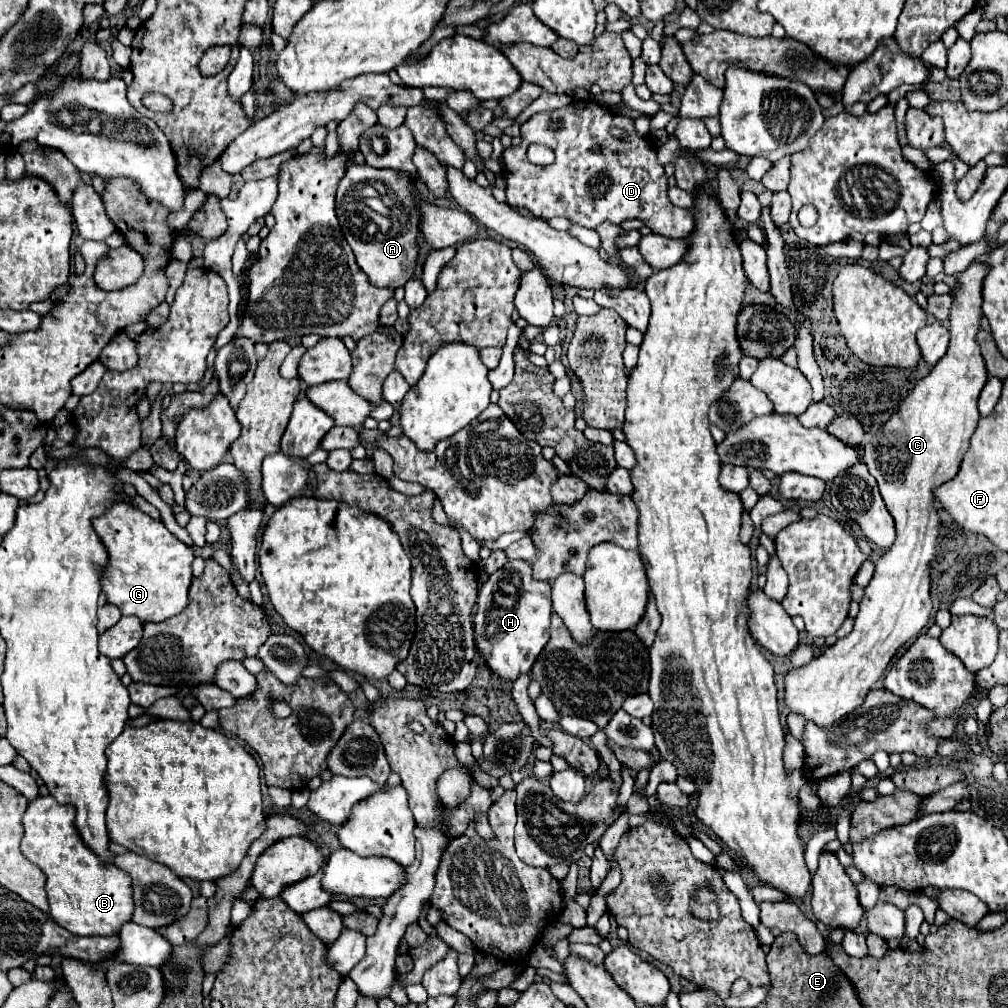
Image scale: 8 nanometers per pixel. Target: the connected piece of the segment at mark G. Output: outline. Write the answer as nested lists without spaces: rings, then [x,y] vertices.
[[[112,502],[112,506],[106,508],[106,512],[104,512],[102,516],[98,516],[98,518],[92,520],[92,526],[94,526],[98,538],[102,540],[102,544],[104,544],[106,550],[108,550],[108,562],[106,562],[106,566],[104,566],[102,572],[100,572],[100,588],[102,588],[102,592],[106,594],[106,600],[108,600],[110,604],[118,606],[124,616],[138,616],[142,622],[162,622],[162,620],[166,620],[166,618],[172,618],[172,616],[180,614],[180,612],[186,608],[186,604],[188,604],[188,586],[190,586],[190,580],[192,580],[192,568],[190,568],[190,564],[192,564],[192,560],[194,560],[194,552],[192,552],[192,548],[190,548],[188,544],[180,542],[160,520],[152,520],[148,514],[140,512],[136,506],[124,504],[124,502]]]

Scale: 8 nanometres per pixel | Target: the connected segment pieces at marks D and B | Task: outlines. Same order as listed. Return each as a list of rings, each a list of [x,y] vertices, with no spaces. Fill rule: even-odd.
[[[574,100],[568,104],[568,114],[560,112],[539,112],[533,115],[520,127],[522,144],[510,146],[504,150],[504,176],[506,176],[506,202],[510,206],[526,208],[538,218],[554,218],[566,216],[574,224],[584,228],[598,228],[602,222],[622,224],[628,218],[642,218],[652,232],[670,236],[670,238],[686,238],[694,230],[692,210],[678,208],[668,198],[668,176],[664,174],[664,166],[656,160],[656,148],[650,138],[642,138],[634,130],[634,120],[612,112],[598,102],[592,100]],[[552,124],[560,124],[556,130]],[[618,126],[626,132],[626,138],[614,138],[610,128]],[[533,143],[544,144],[554,150],[556,160],[552,166],[536,166],[526,158],[526,148]],[[592,146],[600,146],[600,152],[592,152]]]
[[[38,796],[28,804],[24,814],[24,838],[22,838],[22,854],[34,862],[46,874],[46,894],[50,904],[50,918],[58,922],[72,934],[78,936],[110,936],[118,934],[118,930],[132,920],[134,898],[132,898],[132,882],[126,872],[116,868],[114,864],[104,864],[98,856],[94,856],[74,828],[74,806],[62,806],[52,796]]]

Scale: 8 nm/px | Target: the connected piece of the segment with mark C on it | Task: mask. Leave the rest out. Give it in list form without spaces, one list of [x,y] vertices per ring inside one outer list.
[[[972,262],[966,270],[954,274],[956,288],[952,288],[954,298],[954,310],[950,310],[948,328],[950,328],[950,346],[944,358],[932,368],[932,372],[918,380],[910,396],[900,404],[900,410],[884,424],[880,434],[866,434],[862,448],[870,474],[878,480],[880,494],[888,506],[888,512],[892,514],[896,522],[896,542],[890,546],[888,552],[882,554],[876,562],[876,572],[870,580],[870,584],[864,590],[864,598],[860,602],[860,612],[856,616],[854,630],[838,640],[834,646],[826,648],[818,658],[808,662],[806,666],[792,668],[786,674],[786,690],[784,690],[784,706],[786,710],[800,714],[806,722],[814,722],[816,726],[832,726],[838,718],[846,716],[848,712],[862,706],[866,694],[872,690],[872,686],[882,678],[886,672],[892,656],[896,650],[910,638],[918,636],[920,630],[926,626],[932,610],[930,600],[930,560],[936,552],[936,536],[938,536],[938,512],[932,508],[934,496],[932,488],[952,480],[958,472],[958,466],[962,462],[964,452],[968,450],[970,436],[976,430],[978,424],[978,396],[980,390],[986,384],[986,366],[984,358],[980,354],[980,346],[976,342],[976,334],[980,332],[980,320],[982,320],[982,284],[988,274],[990,266],[984,262]]]

